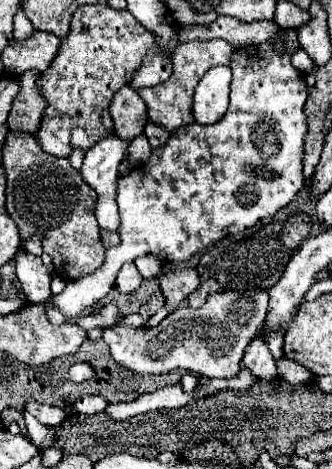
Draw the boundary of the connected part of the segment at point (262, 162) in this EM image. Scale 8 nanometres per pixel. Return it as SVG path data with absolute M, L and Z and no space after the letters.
M286 30L284 54L278 54L270 42L234 50L230 60L230 108L224 118L210 126L186 124L176 128L164 146L152 150L152 156L146 164L134 168L128 176L118 178L116 204L120 208L122 220L118 230L122 244L106 251L104 264L94 274L70 280L64 292L54 296L54 304L66 316L78 316L98 304L114 288L117 273L124 262L134 262L144 254L154 254L158 260L166 262L184 262L224 236L238 234L256 226L262 218L274 216L274 212L282 210L296 198L296 194L306 184L302 174L302 160L304 138L308 132L304 116L304 104L308 98L304 72L296 70L290 62L290 56L298 48L300 44L296 30Z

